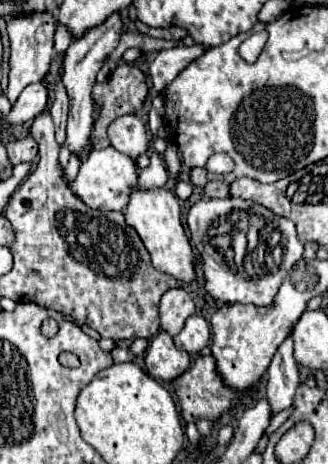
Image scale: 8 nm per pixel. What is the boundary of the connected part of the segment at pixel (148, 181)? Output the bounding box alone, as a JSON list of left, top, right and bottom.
[140,154,168,190]

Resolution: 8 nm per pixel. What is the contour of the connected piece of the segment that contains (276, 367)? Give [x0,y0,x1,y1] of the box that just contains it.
[266,336,298,416]

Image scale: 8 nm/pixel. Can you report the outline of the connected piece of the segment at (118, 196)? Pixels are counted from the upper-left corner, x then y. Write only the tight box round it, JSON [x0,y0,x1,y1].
[72,146,138,212]

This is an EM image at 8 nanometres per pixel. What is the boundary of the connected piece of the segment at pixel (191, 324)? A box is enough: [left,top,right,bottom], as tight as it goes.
[174,316,210,354]

